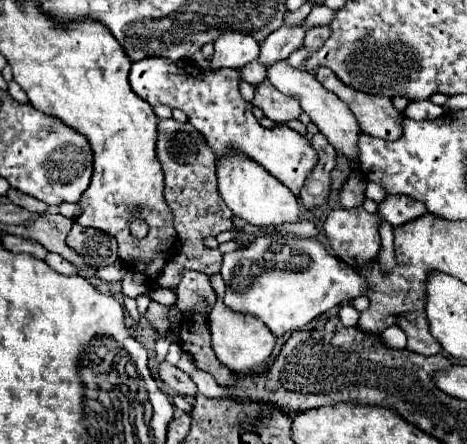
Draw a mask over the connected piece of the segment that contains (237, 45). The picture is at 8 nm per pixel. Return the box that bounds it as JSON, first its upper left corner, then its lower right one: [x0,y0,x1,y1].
[190,31,260,71]

